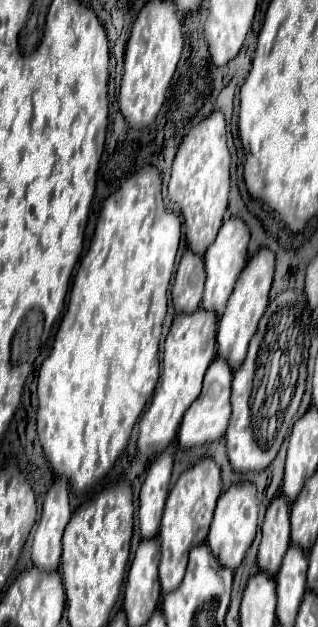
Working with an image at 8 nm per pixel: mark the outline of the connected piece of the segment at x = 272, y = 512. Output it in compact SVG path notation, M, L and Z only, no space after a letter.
M283 494L271 500L265 512L261 534L263 538L259 544L257 564L263 572L275 576L281 566L283 554L289 548L289 502Z

